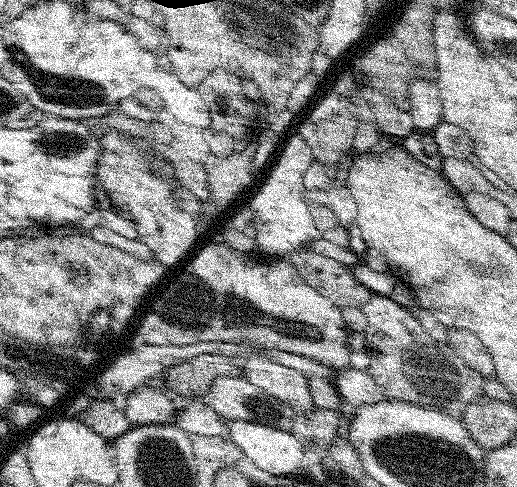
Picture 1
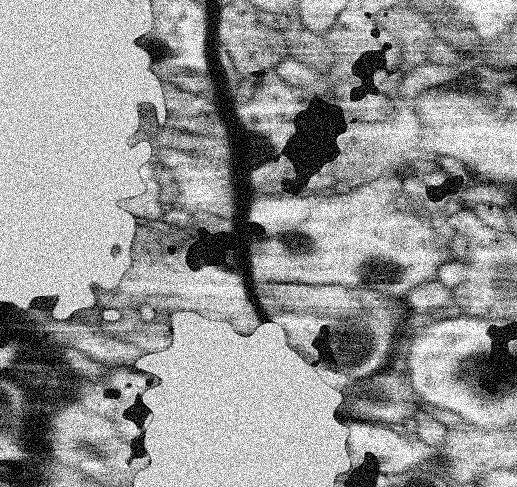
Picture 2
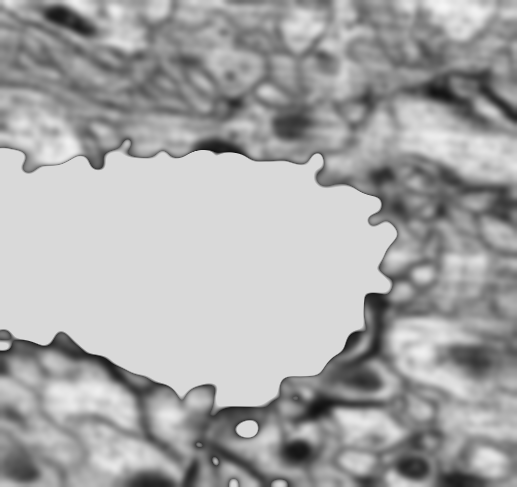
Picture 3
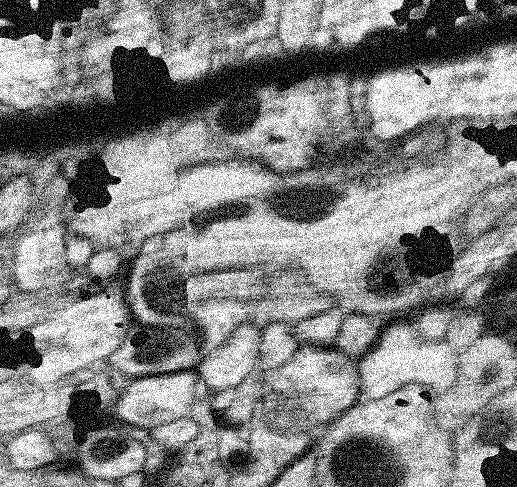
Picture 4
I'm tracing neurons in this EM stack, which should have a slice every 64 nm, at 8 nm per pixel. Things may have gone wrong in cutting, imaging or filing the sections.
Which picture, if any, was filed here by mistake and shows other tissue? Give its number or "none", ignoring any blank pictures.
none

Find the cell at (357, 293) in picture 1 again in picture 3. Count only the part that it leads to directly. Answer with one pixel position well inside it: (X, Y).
(394, 196)

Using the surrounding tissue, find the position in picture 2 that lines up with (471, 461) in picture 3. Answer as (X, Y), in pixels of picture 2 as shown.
(481, 486)

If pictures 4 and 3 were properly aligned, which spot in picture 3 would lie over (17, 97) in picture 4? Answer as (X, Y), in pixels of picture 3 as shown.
(466, 30)

